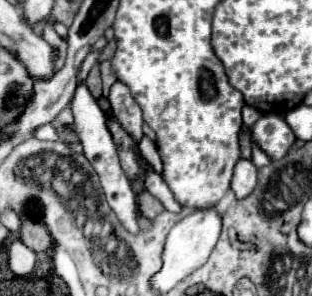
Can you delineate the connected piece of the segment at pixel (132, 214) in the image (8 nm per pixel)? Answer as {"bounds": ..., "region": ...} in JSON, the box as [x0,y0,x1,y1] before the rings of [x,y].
{"bounds":[71,83,139,233],"region":[[[85,83],[77,85],[75,97],[71,101],[71,109],[73,109],[73,115],[75,115],[75,131],[77,131],[79,139],[81,139],[83,153],[85,153],[87,161],[93,165],[93,169],[97,171],[99,179],[101,179],[101,187],[105,191],[109,207],[115,211],[115,215],[119,217],[123,227],[127,227],[127,231],[131,231],[131,233],[139,231],[139,225],[137,225],[137,203],[135,203],[135,193],[131,189],[131,181],[127,179],[127,175],[121,169],[119,155],[117,155],[117,145],[113,143],[113,137],[111,137],[111,133],[107,129],[107,117],[101,111],[101,107],[97,105],[97,101],[91,97],[91,93],[89,93]]]}

